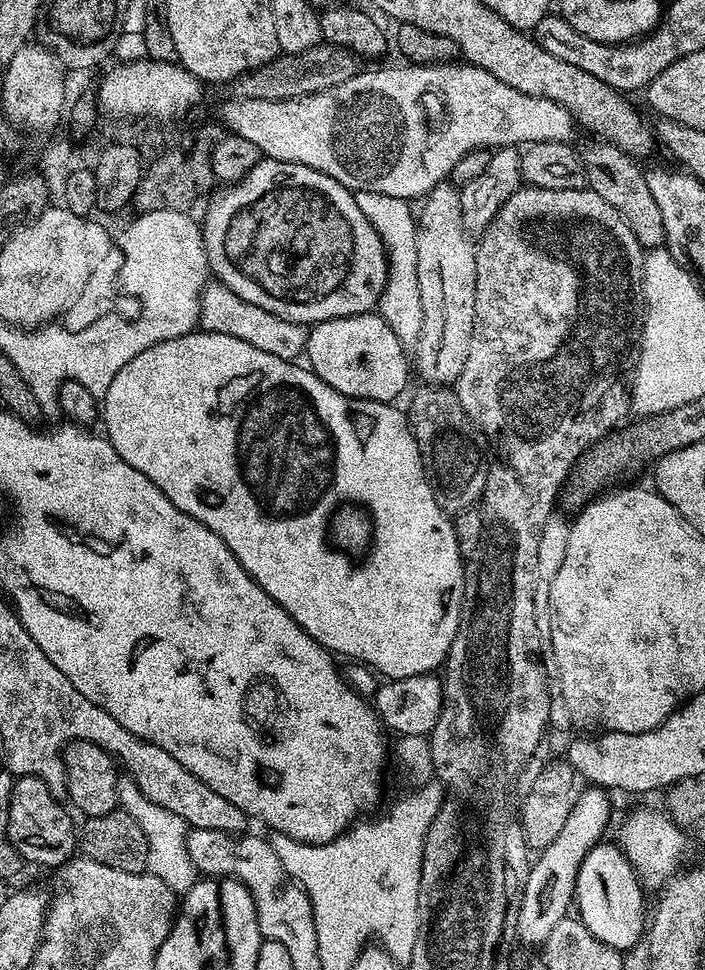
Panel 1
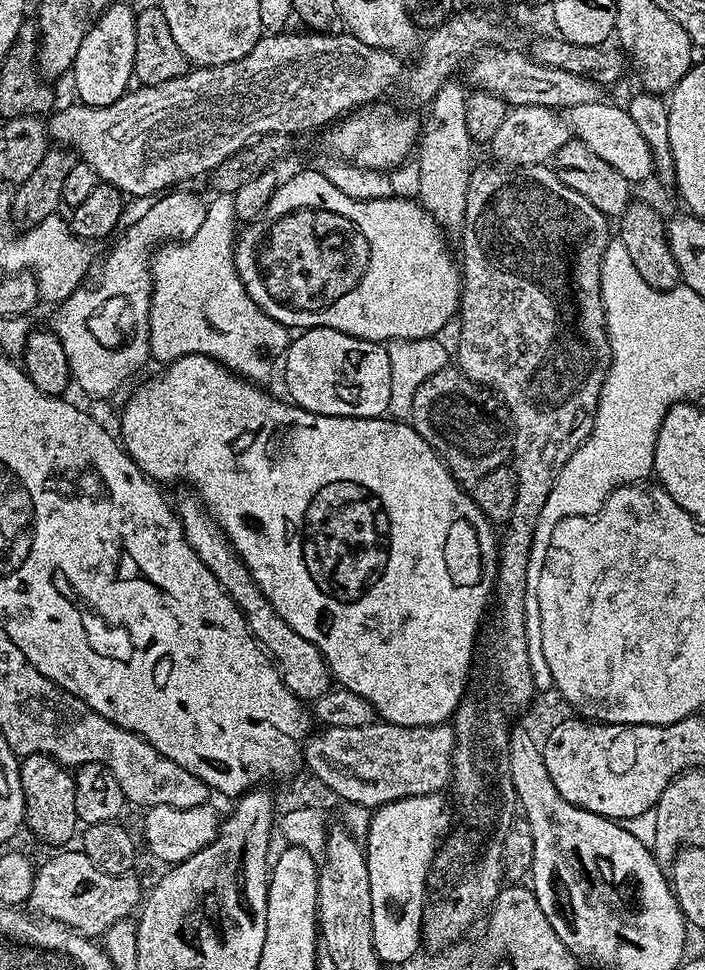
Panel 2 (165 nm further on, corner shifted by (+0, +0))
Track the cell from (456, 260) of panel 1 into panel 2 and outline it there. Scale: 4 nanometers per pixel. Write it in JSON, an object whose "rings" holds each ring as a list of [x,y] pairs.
{"rings":[[[447,79],[437,90],[435,98],[430,103],[432,109],[430,124],[429,126],[427,124],[418,141],[418,155],[414,160],[419,175],[418,202],[445,230],[451,228],[460,230],[464,227],[466,194],[474,167],[472,161],[474,141],[468,134],[466,126],[467,91],[457,82],[455,79]]]}

